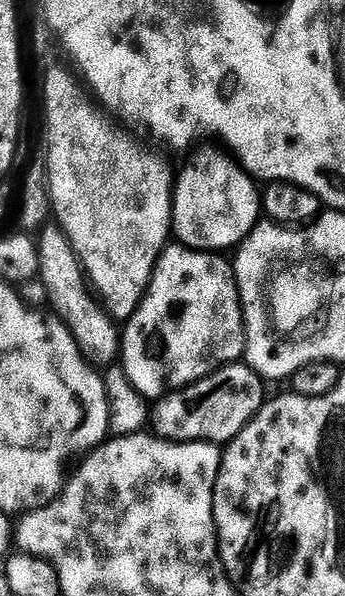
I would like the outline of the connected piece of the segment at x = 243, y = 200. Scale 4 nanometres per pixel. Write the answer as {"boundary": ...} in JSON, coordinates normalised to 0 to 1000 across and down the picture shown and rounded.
{"boundary":[[[612,243],[594,245],[591,250],[571,252],[574,248],[568,248],[562,255],[551,258],[557,263],[545,267],[542,279],[536,279],[522,290],[516,285],[513,302],[501,310],[501,342],[496,346],[501,398],[516,409],[536,411],[548,418],[574,418],[580,421],[658,421],[646,418],[672,416],[670,419],[678,419],[684,414],[701,411],[704,403],[739,386],[742,378],[748,378],[757,369],[757,317],[745,309],[742,299],[730,297],[728,292],[693,275],[690,268],[684,268],[684,265],[672,262],[655,248],[632,248],[635,250],[620,250]]]}

